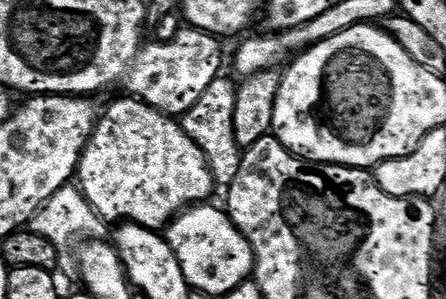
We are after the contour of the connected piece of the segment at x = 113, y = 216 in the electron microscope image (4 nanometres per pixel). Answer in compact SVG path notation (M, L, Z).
M135 98L116 100L103 109L96 129L81 154L78 187L101 219L107 222L131 222L153 230L167 229L181 212L209 199L214 181L203 151L173 117L151 108Z

